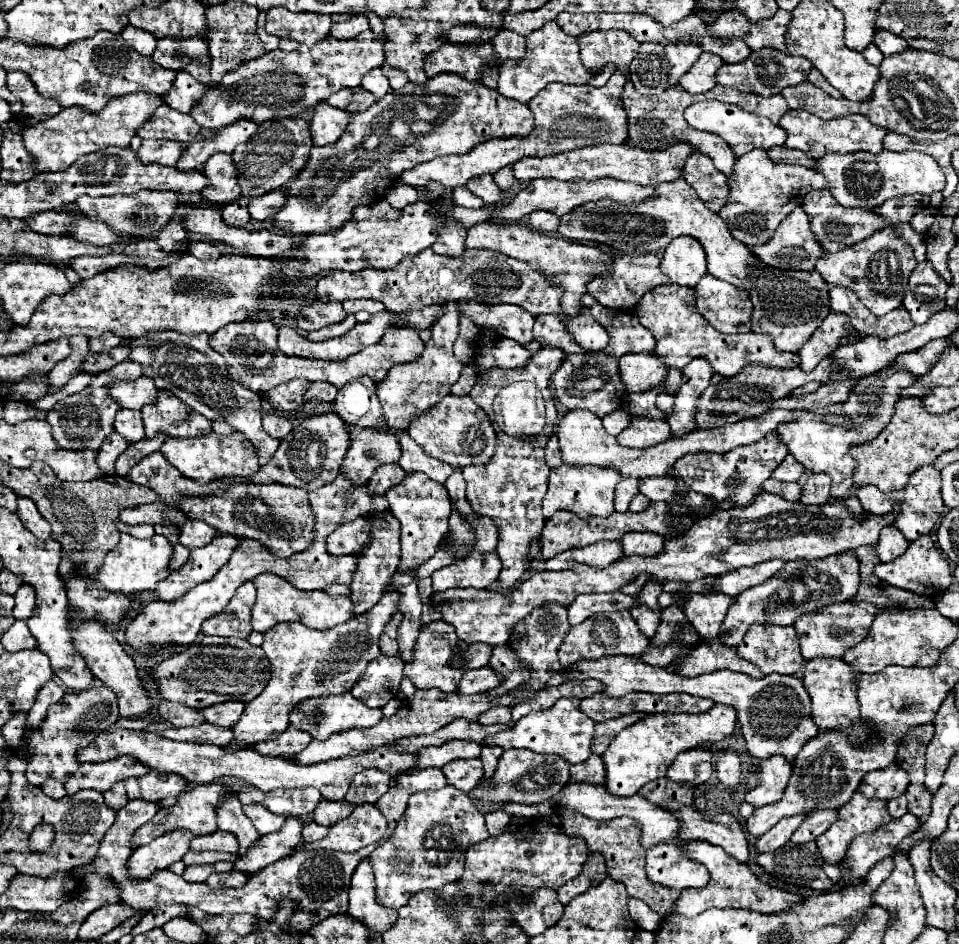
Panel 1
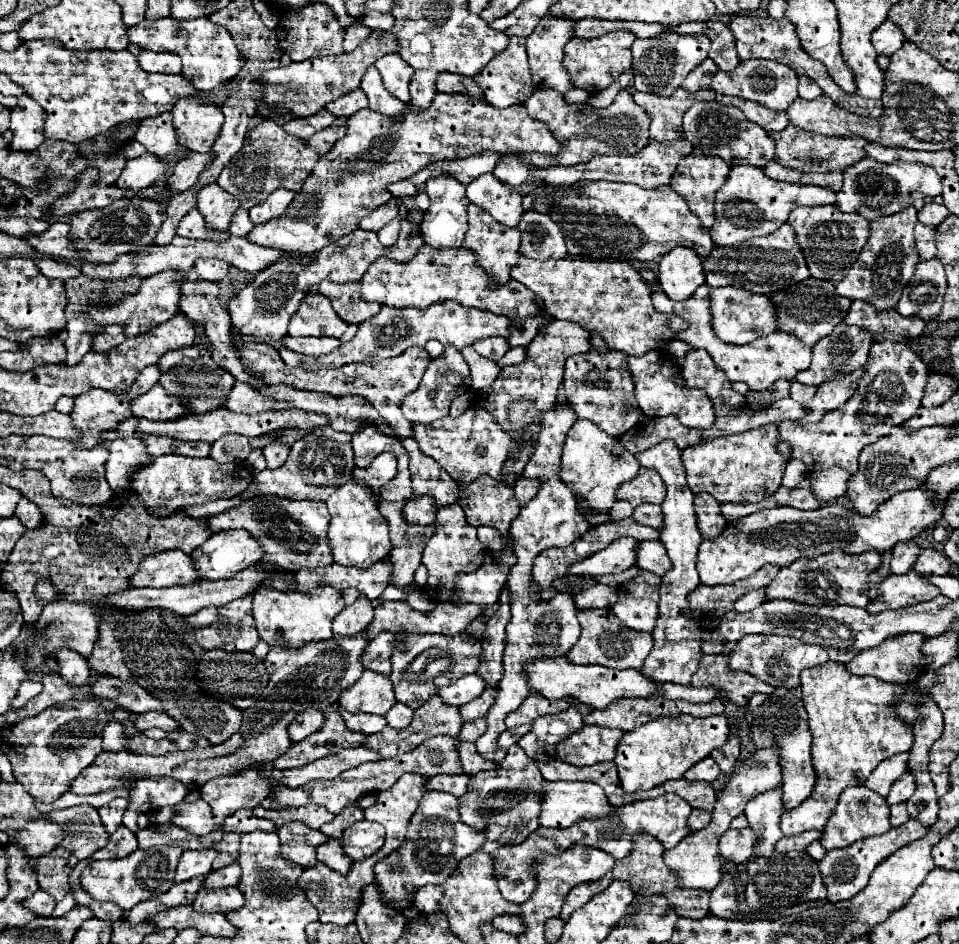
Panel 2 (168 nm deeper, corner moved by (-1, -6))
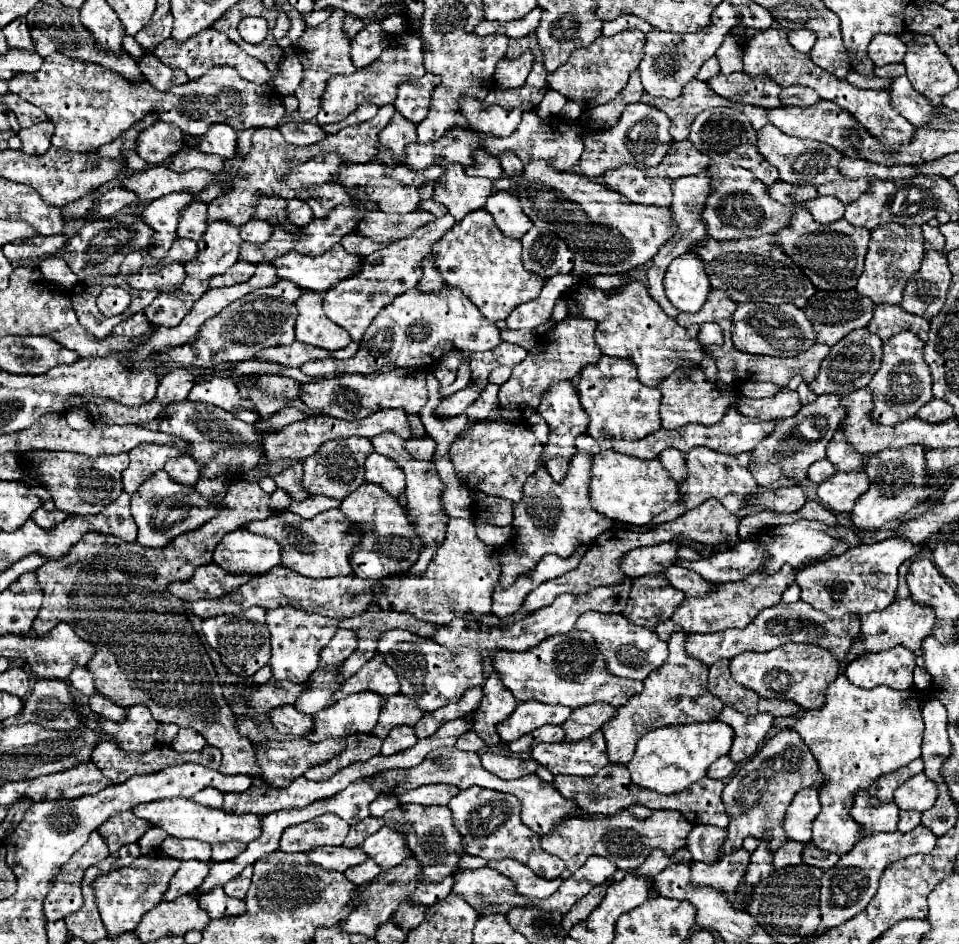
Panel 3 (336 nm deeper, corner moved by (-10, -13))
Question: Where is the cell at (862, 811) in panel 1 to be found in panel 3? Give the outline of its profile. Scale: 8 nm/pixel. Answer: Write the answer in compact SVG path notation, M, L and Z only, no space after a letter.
M858 792L850 808L850 816L862 824L864 834L894 832L898 824L898 806L894 802L880 802L868 792Z

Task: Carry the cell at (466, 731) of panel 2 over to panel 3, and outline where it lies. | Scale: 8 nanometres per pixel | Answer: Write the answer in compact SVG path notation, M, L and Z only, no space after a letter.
M466 732L466 734L462 734L462 736L458 738L456 746L458 746L460 750L472 750L472 752L480 752L480 750L484 748L484 740L482 740L482 738L478 738L474 732Z

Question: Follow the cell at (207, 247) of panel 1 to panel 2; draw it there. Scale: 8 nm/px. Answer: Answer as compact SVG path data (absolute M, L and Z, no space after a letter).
M197 261L193 269L207 281L221 281L227 275L229 265L225 261Z

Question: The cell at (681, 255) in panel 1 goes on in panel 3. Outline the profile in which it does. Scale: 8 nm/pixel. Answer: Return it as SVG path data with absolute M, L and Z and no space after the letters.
M688 252L674 258L666 270L664 288L668 300L680 312L698 312L710 292L710 282L700 256Z

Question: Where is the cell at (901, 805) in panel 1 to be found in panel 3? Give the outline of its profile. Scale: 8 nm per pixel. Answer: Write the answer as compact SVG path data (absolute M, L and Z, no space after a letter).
M900 812L900 820L898 820L900 832L910 832L918 824L920 824L920 812Z

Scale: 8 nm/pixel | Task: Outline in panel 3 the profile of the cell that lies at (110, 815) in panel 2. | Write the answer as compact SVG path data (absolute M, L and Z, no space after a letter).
M120 812L116 816L112 816L110 820L106 820L98 832L100 836L106 840L108 850L116 852L118 848L126 846L126 844L134 844L142 838L142 834L150 828L150 824L142 818L136 818L134 812Z

